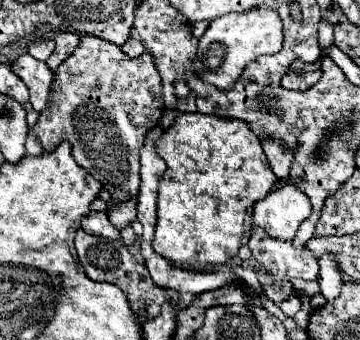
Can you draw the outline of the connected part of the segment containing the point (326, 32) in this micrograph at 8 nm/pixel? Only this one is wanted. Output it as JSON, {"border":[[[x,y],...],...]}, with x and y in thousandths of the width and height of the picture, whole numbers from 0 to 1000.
{"border":[[[892,56],[881,115],[886,115],[886,138],[892,138],[892,150],[903,150],[908,138],[925,132],[925,79],[908,68],[908,56]]]}

